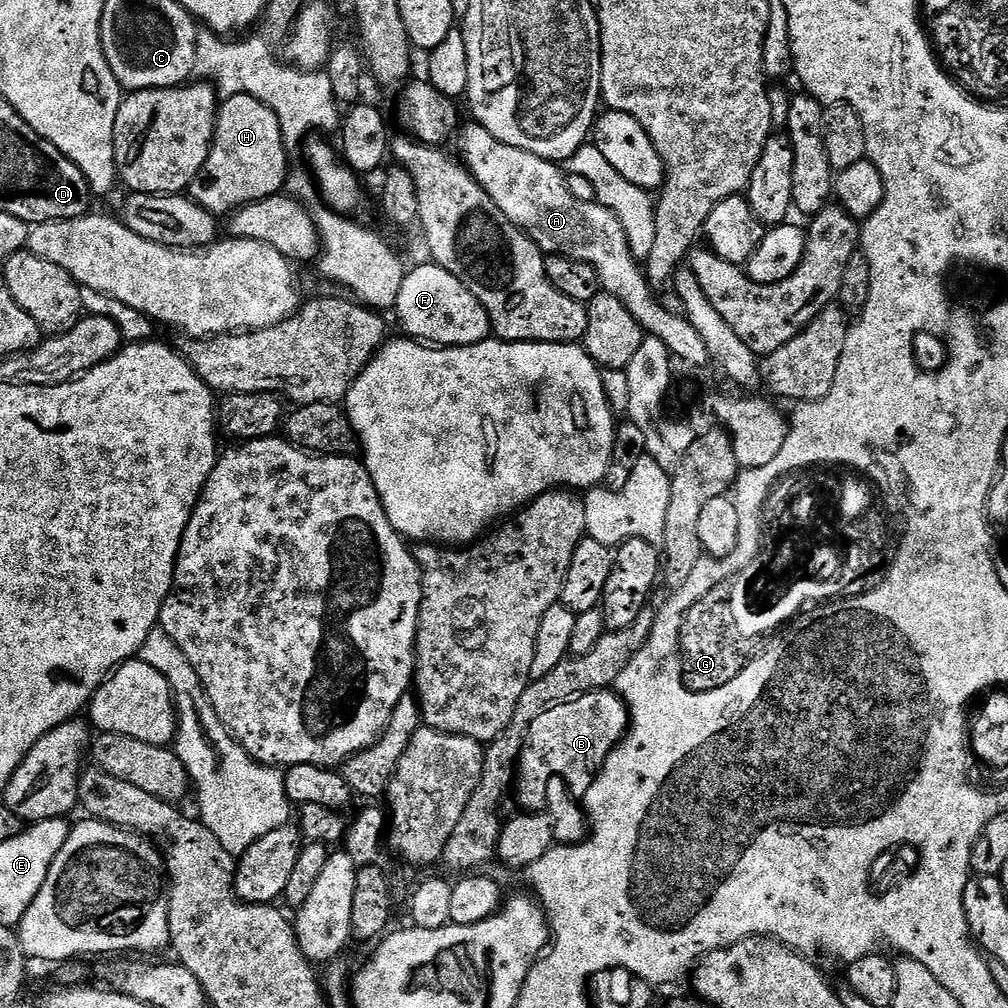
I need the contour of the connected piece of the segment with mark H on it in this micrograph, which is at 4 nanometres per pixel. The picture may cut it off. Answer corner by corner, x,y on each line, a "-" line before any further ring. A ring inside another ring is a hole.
246,94
229,96
219,105
216,113
216,133
212,139
210,154
202,170
192,179
192,184
186,190
187,195
213,216
227,218
248,204
281,195
285,191
290,175
288,156
290,149
284,144
278,114
274,114
274,110
270,110
270,106
266,106
258,98
250,98

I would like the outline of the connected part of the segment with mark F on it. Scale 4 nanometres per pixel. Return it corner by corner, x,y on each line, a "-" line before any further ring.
435,262
420,264
416,269
409,271
402,282
402,290
398,290
398,302
394,315
400,319
400,324
405,328
409,337
432,346
459,346
461,344
477,344
489,339
492,332
492,323
478,298
466,290
466,286
454,274
447,272
443,266

